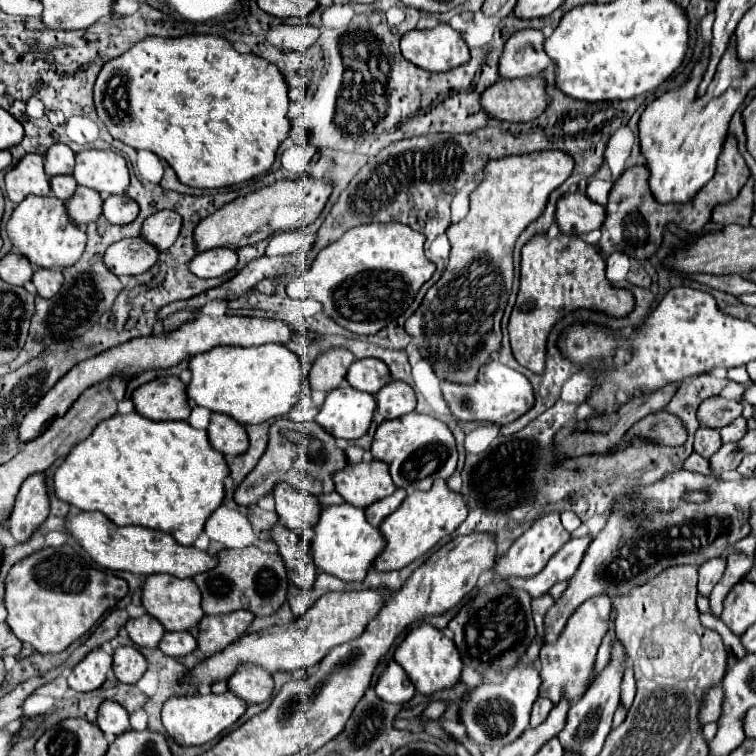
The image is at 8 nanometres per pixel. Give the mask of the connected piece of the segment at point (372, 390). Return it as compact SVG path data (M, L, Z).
M356 359L350 365L346 379L354 389L366 391L370 395L376 395L386 383L392 381L388 367L380 359Z

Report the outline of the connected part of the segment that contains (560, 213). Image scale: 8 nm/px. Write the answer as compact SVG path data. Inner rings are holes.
M566 193L556 203L556 223L562 233L586 235L604 223L604 205L592 201L586 193Z

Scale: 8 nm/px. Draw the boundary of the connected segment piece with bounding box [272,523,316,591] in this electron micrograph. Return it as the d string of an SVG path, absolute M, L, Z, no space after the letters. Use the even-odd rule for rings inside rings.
M280 523L272 529L272 539L278 543L280 555L288 569L288 577L298 585L300 591L310 591L316 579L316 565L312 561L308 543Z

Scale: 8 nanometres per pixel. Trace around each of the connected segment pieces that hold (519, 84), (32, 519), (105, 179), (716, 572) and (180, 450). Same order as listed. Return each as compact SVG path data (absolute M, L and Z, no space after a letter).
M542 77L498 79L480 95L480 107L496 121L524 123L536 119L548 105Z
M34 473L28 477L16 497L14 509L10 513L10 533L18 543L24 543L32 531L44 523L50 513L46 473Z
M80 151L76 155L74 179L78 185L96 189L102 197L124 195L130 173L122 155L112 151Z
M712 559L706 561L698 571L700 571L700 579L698 579L698 593L704 597L710 597L714 585L722 579L726 569L726 561L724 559Z
M130 413L130 415L114 415L114 417L98 423L96 429L92 431L92 435L88 439L80 441L68 453L64 463L54 473L54 491L56 491L56 495L62 501L66 501L70 505L76 505L80 511L102 511L116 525L142 525L142 527L148 527L148 529L158 529L158 531L170 533L180 545L188 547L188 545L194 545L194 541L204 531L206 519L222 505L222 499L224 499L224 479L228 477L228 473L230 473L230 467L228 467L224 455L216 453L216 449L210 447L210 441L208 441L204 429L194 429L186 421L150 421L150 419L144 419L138 413Z

